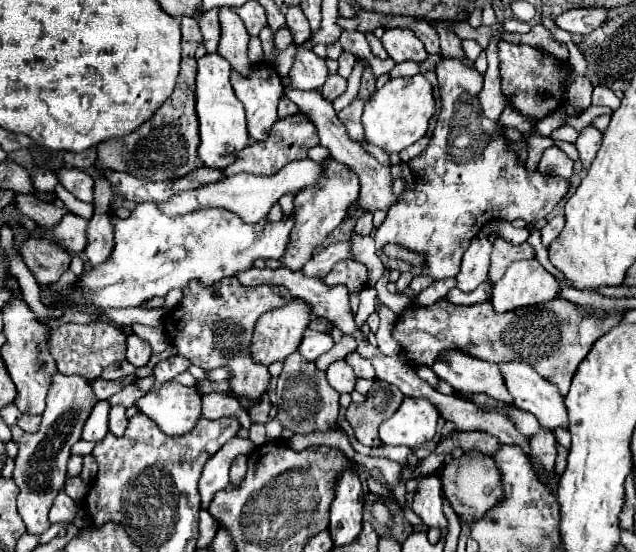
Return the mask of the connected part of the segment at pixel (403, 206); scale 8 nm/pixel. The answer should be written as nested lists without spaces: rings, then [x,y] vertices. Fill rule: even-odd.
[[[439,60],[437,80],[439,80],[439,90],[441,90],[441,114],[437,118],[437,128],[433,132],[429,146],[437,146],[441,150],[441,154],[431,164],[425,158],[425,154],[427,154],[425,150],[417,156],[421,160],[419,166],[413,166],[413,160],[409,160],[409,168],[415,170],[415,174],[417,174],[415,188],[409,192],[403,192],[399,196],[399,202],[393,208],[389,208],[385,222],[375,232],[375,242],[379,246],[379,256],[385,267],[400,272],[410,271],[417,275],[427,274],[427,276],[433,276],[435,280],[441,280],[441,278],[457,276],[457,270],[461,268],[463,252],[469,248],[469,242],[485,228],[487,222],[491,222],[495,218],[501,218],[507,222],[523,218],[527,224],[533,224],[553,212],[553,208],[567,196],[571,182],[561,176],[539,174],[537,170],[529,172],[525,168],[525,162],[519,160],[517,152],[509,150],[507,138],[503,134],[499,134],[499,136],[495,134],[497,124],[489,118],[485,118],[483,108],[479,104],[483,76],[475,68],[465,66],[461,60]],[[387,242],[397,242],[399,246],[403,246],[415,254],[423,254],[425,266],[414,268],[407,262],[387,257],[381,250]]]

